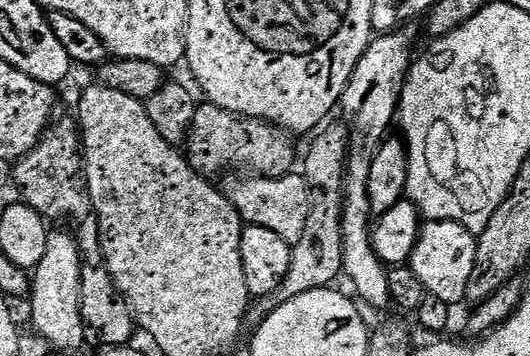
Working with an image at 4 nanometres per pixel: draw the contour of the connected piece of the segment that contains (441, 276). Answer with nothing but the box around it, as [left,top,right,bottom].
[410,221,477,304]

